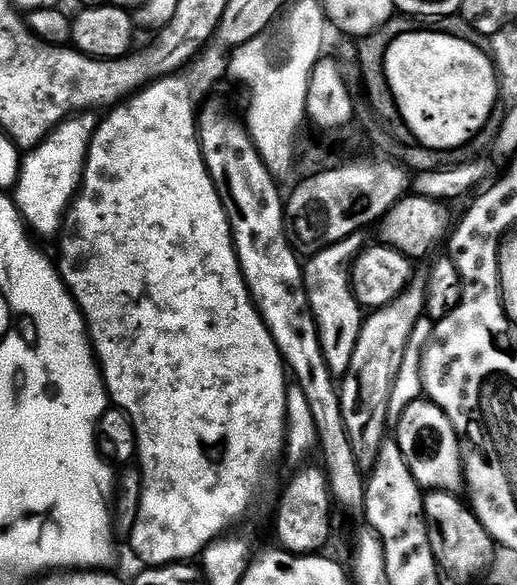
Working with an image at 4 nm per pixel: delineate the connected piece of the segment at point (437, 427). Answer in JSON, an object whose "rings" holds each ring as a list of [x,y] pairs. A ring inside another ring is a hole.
{"rings":[[[418,399],[402,413],[401,421],[395,430],[395,443],[400,447],[405,462],[413,478],[423,489],[457,493],[464,488],[464,458],[460,437],[453,424],[441,408],[434,403]]]}

